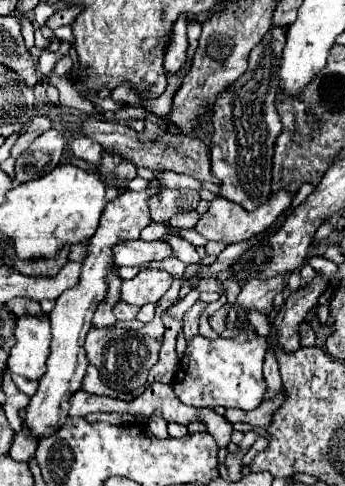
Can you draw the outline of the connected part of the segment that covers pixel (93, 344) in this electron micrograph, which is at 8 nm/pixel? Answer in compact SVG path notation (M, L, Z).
M115 325L91 327L89 335L85 339L85 351L87 351L89 363L93 363L99 369L101 381L117 393L133 391L147 383L147 375L149 375L151 367L159 361L161 345L163 345L163 337L159 337L159 339L151 339L151 337L143 337L143 335L139 337L137 331L121 329Z

